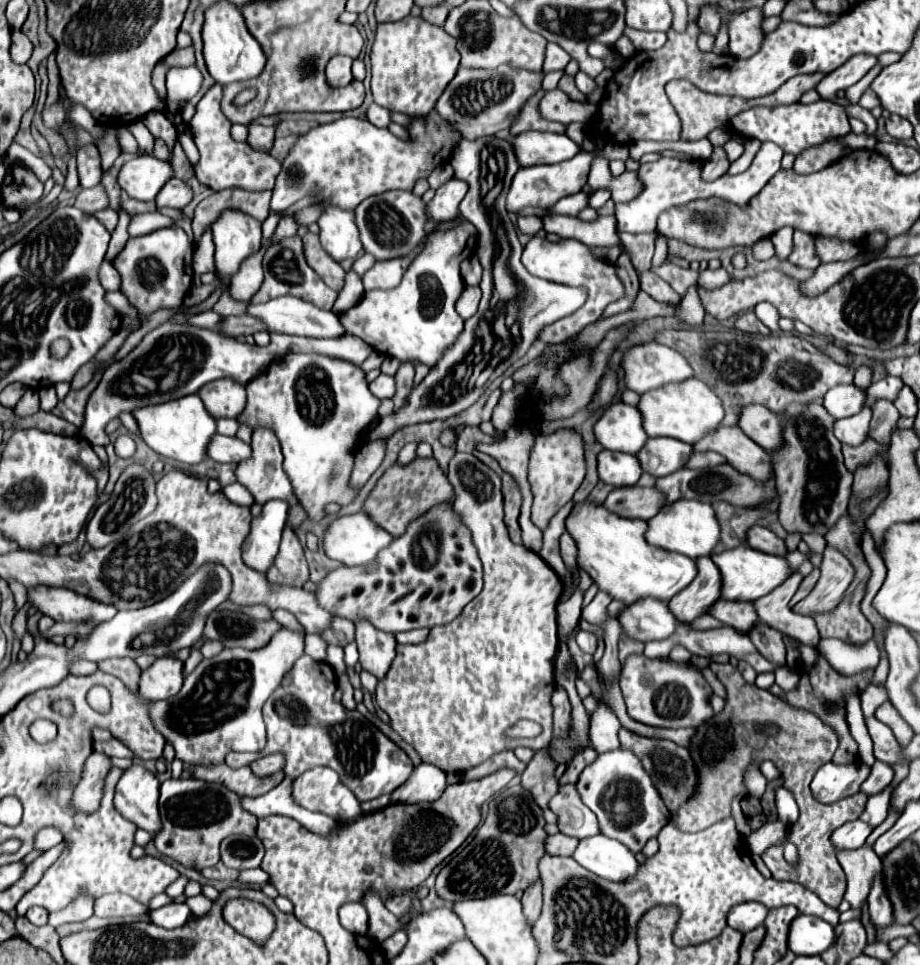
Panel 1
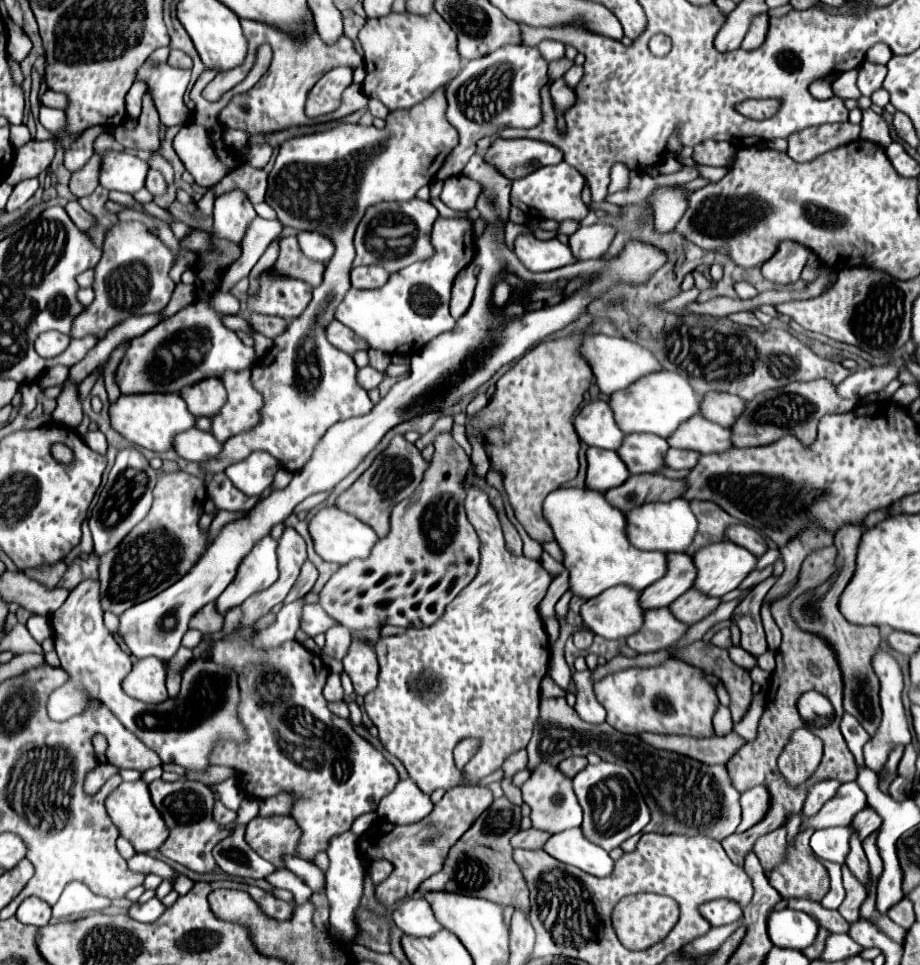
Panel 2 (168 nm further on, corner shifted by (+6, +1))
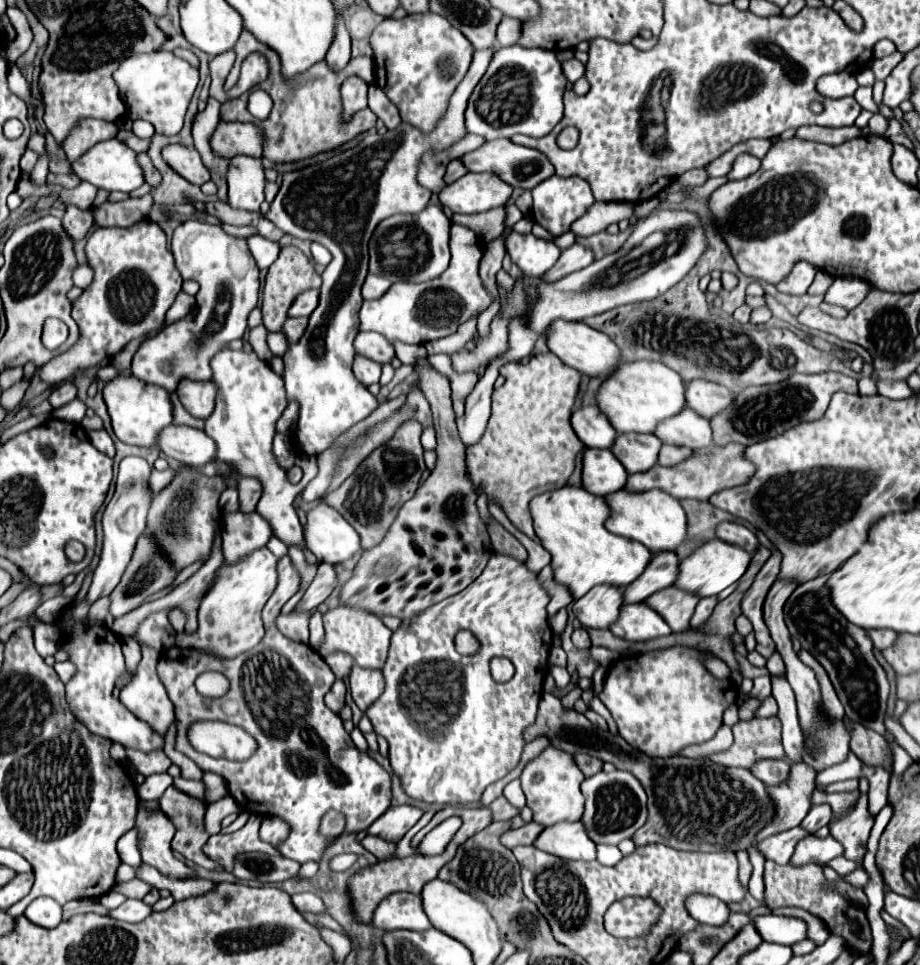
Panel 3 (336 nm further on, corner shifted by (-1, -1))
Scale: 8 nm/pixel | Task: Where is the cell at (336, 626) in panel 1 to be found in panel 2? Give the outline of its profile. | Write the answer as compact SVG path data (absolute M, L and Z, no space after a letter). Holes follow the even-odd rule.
M338 624L338 626L334 626L332 630L326 632L326 646L322 648L322 654L330 656L334 660L342 660L348 654L350 642L352 642L350 630Z

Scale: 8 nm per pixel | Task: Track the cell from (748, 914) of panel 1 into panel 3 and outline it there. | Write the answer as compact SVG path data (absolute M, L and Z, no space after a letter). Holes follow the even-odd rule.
M691 894L687 898L687 912L695 916L697 922L709 926L723 926L731 916L731 908L723 900L703 894Z

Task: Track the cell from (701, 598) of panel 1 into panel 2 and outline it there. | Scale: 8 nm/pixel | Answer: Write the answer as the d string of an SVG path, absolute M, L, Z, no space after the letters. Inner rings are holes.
M670 552L666 554L666 558L668 558L666 574L640 592L642 608L668 606L672 598L678 598L680 594L684 594L684 590L692 588L692 582L696 578L696 568L692 558L684 552L678 552L678 554Z

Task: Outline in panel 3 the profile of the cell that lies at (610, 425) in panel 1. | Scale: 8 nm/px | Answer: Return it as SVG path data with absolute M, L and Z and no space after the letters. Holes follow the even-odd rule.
M581 406L575 410L571 424L587 448L611 448L611 444L615 444L617 432L597 406Z

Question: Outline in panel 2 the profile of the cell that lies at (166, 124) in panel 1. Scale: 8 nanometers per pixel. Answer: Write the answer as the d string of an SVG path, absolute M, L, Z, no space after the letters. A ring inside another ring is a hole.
M150 170L148 176L146 176L146 188L148 188L154 196L158 196L158 194L164 194L164 192L166 192L168 184L166 184L164 176L162 176L158 170Z

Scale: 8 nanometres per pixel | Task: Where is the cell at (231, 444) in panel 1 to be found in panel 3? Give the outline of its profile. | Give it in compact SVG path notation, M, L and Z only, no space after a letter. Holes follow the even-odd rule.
M175 424L163 428L159 434L159 448L165 456L171 456L193 468L201 468L203 464L211 462L217 452L215 440L211 440L203 430Z

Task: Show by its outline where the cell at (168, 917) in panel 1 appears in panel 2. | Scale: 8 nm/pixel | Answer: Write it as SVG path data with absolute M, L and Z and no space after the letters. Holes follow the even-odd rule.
M152 898L146 904L134 902L128 908L128 916L138 922L154 922L154 918L158 918L162 912L164 912L164 904L158 898Z

